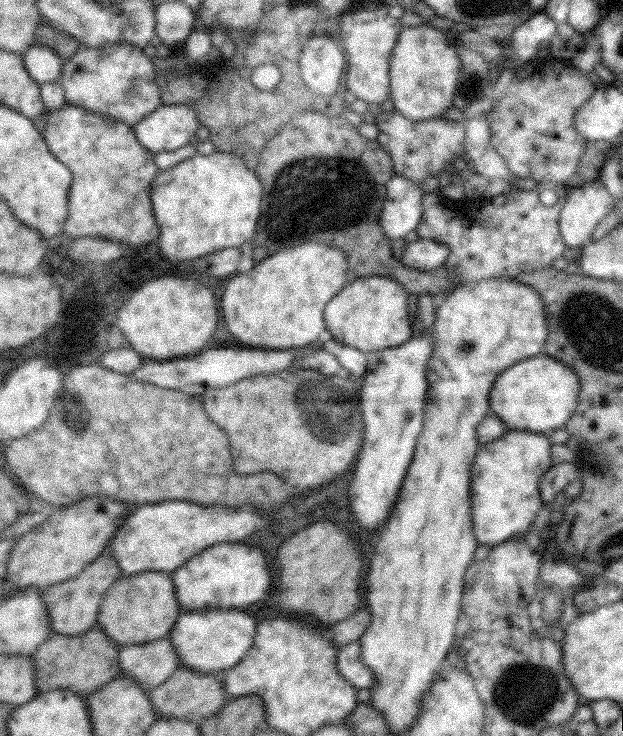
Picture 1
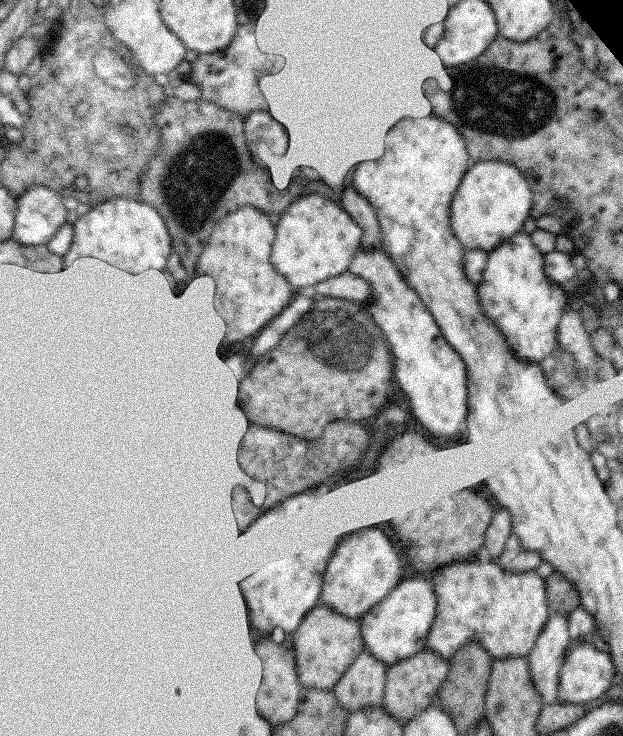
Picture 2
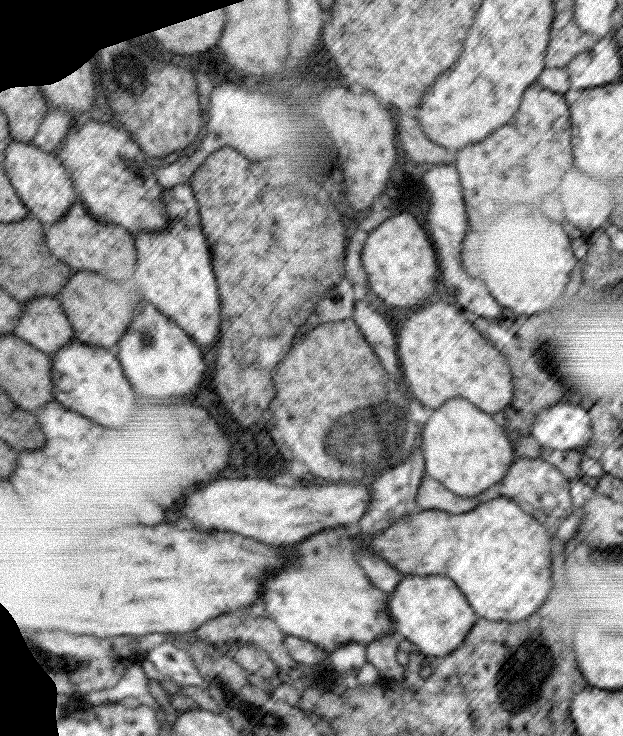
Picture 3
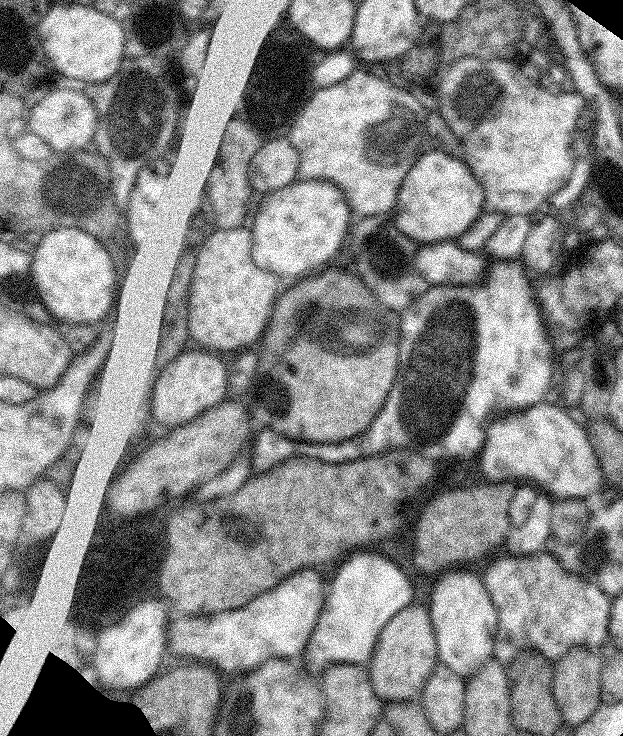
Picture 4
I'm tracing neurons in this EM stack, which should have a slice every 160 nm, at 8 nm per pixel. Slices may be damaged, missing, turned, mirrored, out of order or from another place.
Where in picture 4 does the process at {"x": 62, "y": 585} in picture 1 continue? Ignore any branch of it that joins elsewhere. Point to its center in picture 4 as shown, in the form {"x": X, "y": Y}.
{"x": 354, "y": 711}

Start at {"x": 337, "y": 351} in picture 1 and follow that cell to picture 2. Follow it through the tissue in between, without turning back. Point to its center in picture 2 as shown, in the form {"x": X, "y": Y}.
{"x": 347, "y": 286}

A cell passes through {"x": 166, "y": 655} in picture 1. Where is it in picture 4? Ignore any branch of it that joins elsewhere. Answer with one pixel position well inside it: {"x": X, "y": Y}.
{"x": 443, "y": 701}

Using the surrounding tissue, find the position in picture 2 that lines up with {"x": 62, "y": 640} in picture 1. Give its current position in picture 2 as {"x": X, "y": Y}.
{"x": 288, "y": 712}

